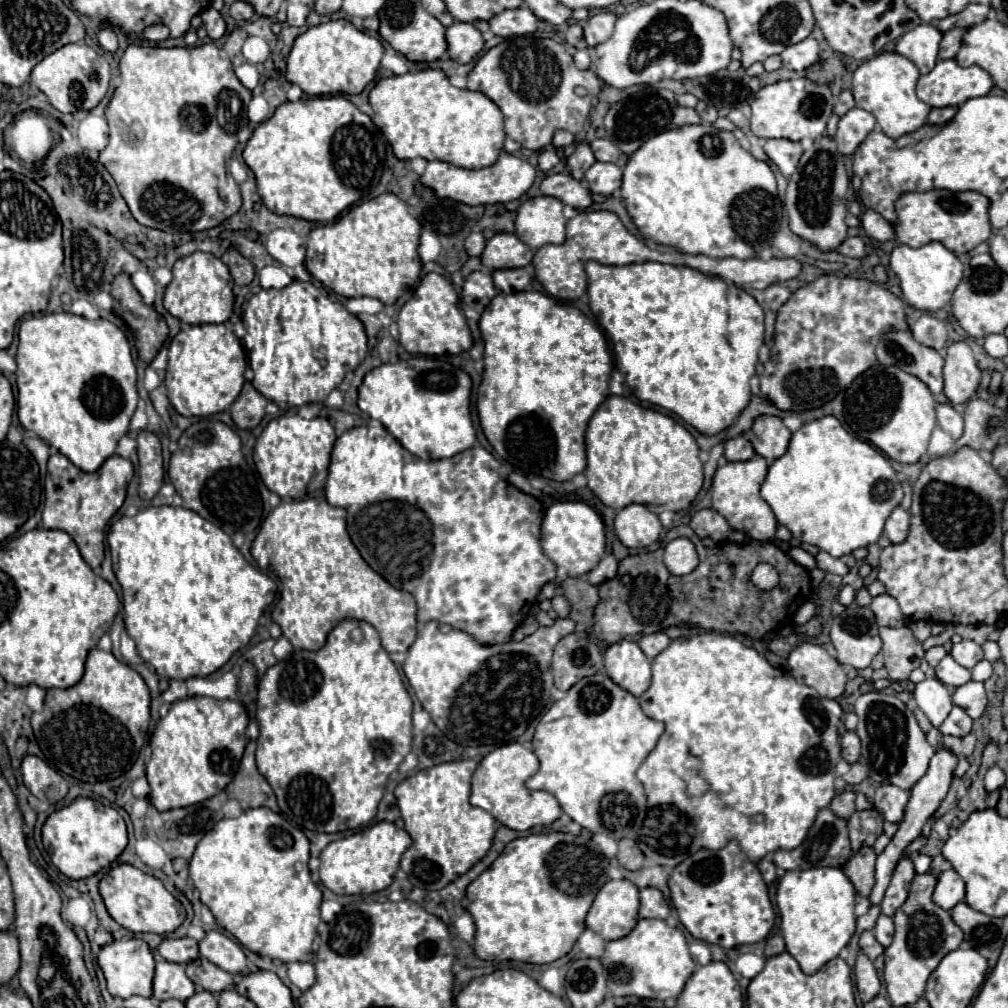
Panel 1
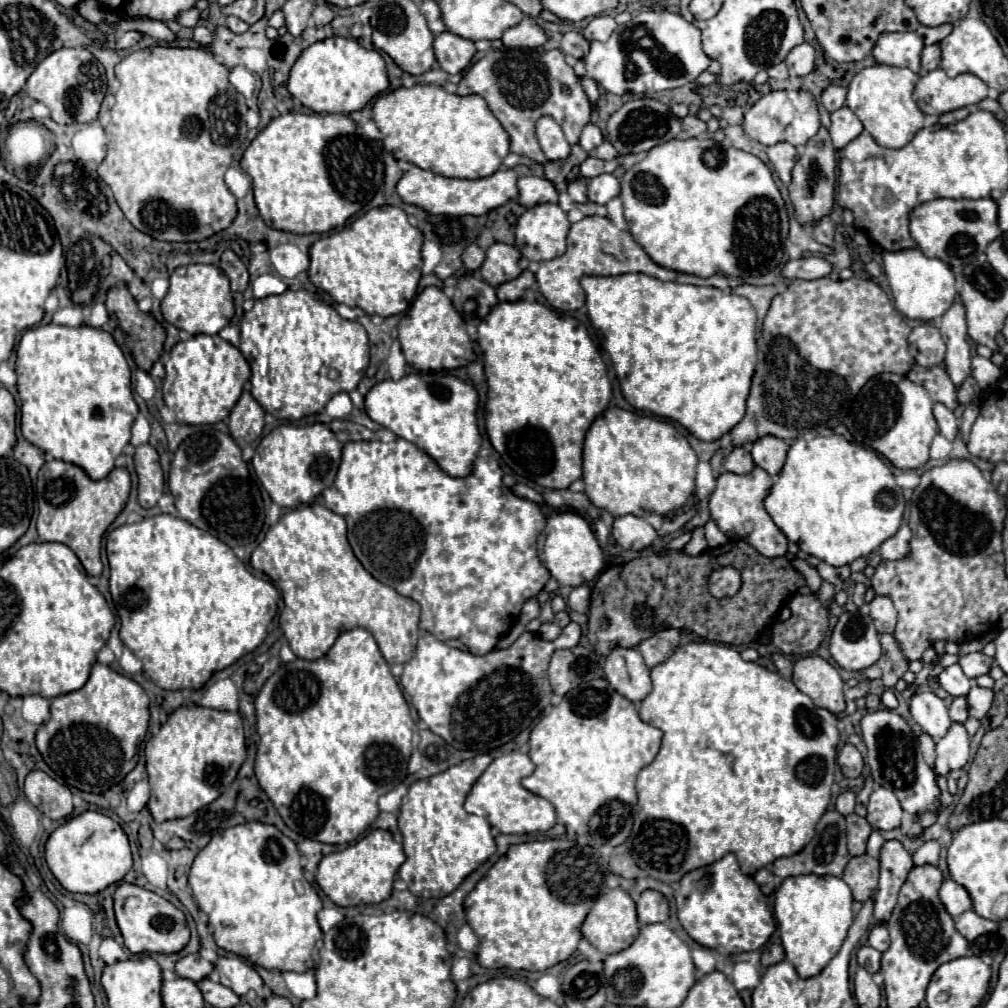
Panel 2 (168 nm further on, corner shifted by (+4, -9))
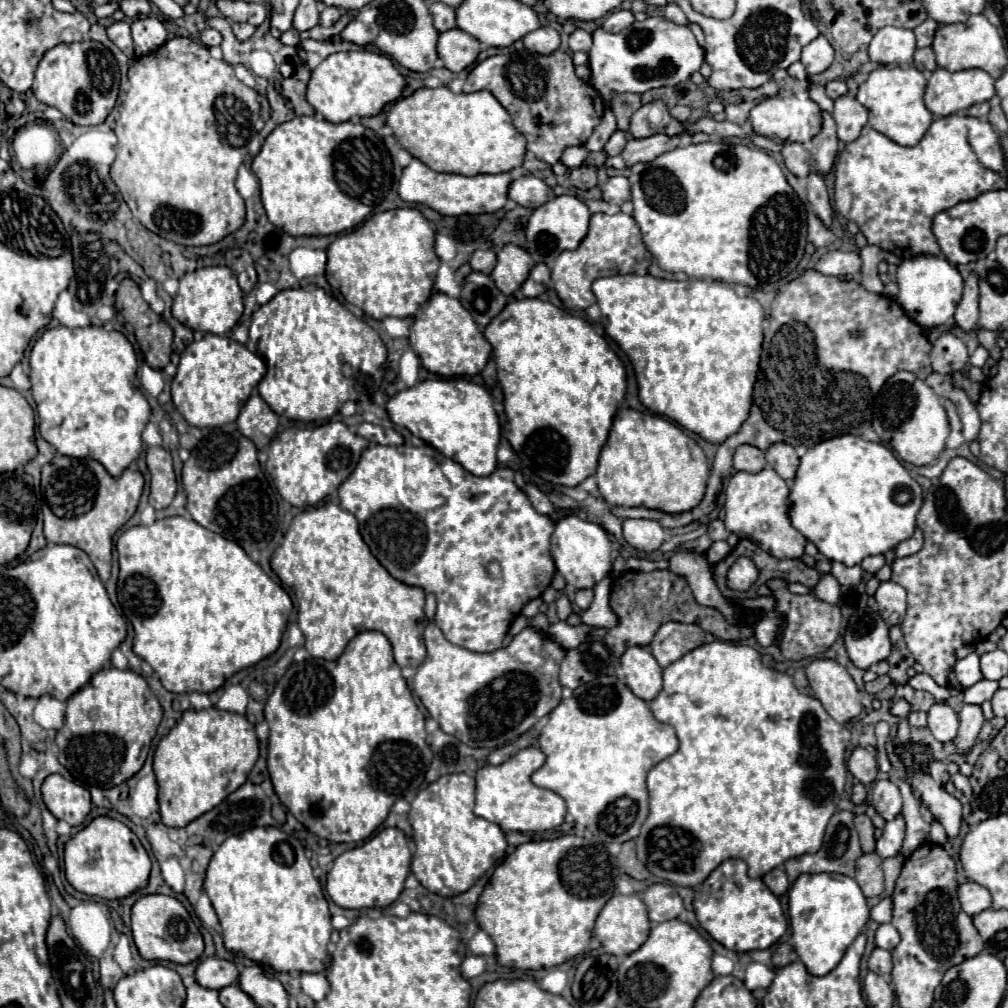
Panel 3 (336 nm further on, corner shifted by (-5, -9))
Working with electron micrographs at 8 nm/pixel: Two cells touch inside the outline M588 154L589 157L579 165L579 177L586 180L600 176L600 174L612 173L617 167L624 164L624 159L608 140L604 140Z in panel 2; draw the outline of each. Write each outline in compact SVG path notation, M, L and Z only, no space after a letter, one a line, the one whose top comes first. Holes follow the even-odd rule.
M604 140L601 145L597 146L597 148L593 148L589 153L589 157L603 160L603 161L613 161L620 157L608 140Z
M588 157L579 165L579 177L583 179L595 178L604 173L612 173L620 165L624 164L624 159L618 157L613 161L603 161Z

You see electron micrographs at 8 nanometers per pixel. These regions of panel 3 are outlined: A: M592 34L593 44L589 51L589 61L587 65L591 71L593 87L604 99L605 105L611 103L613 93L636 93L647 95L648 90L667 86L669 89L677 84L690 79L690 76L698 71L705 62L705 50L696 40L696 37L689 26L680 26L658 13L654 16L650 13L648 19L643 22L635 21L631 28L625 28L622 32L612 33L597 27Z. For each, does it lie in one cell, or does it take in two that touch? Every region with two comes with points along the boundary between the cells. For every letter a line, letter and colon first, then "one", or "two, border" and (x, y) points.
A: one

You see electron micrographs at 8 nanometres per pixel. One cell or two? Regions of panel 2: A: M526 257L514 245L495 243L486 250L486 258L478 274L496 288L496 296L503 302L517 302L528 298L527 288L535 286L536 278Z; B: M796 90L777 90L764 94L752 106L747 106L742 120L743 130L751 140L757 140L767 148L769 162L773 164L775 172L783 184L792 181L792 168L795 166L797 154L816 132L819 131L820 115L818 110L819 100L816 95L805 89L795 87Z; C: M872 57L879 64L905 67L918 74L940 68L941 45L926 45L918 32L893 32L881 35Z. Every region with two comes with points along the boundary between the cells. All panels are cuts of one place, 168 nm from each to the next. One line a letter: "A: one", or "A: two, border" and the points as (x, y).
A: two, border (530, 268), (528, 267), (512, 279), (503, 281), (496, 288)
B: two, border (769, 146), (779, 141), (786, 141), (799, 148)
C: two, border (925, 44), (921, 53), (920, 73)

